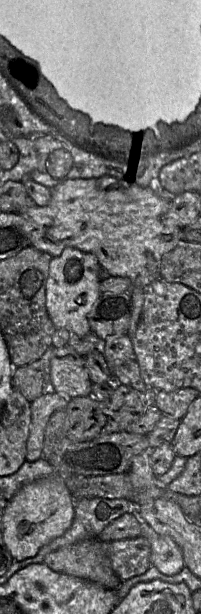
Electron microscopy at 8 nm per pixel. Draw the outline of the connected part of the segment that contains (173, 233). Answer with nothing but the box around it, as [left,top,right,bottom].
[21,176,185,336]

